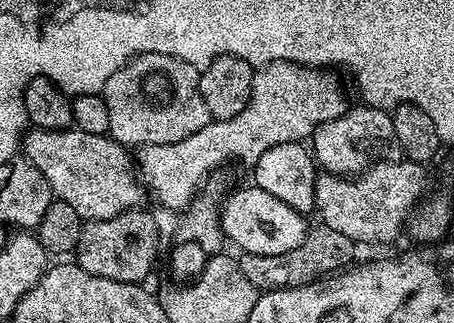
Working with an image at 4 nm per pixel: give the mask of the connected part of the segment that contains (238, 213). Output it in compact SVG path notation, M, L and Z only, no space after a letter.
M255 185L234 192L220 207L220 228L224 230L225 240L241 247L243 254L284 254L298 249L310 228L309 221L304 219L307 218L301 212L290 209L286 201L278 201L278 197Z

